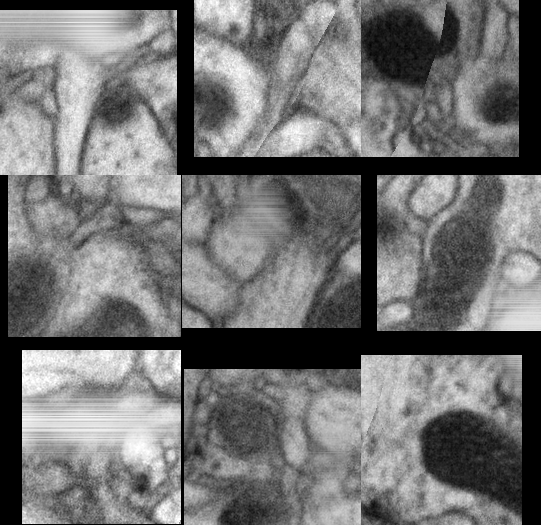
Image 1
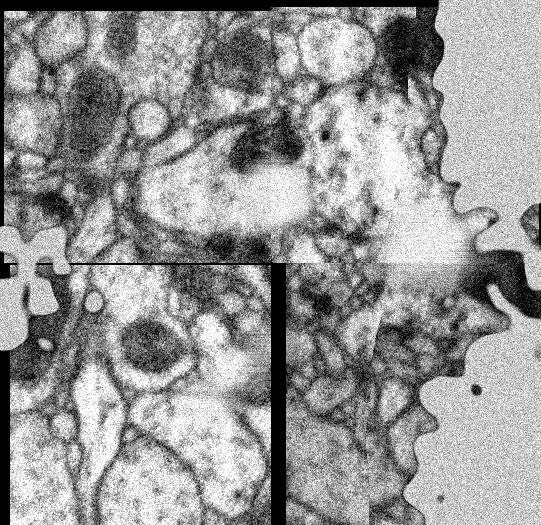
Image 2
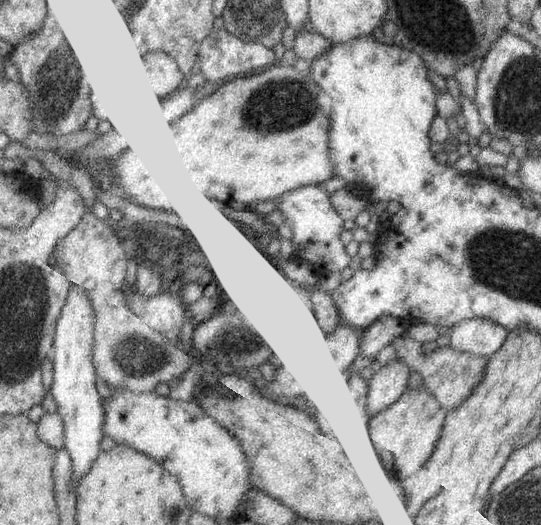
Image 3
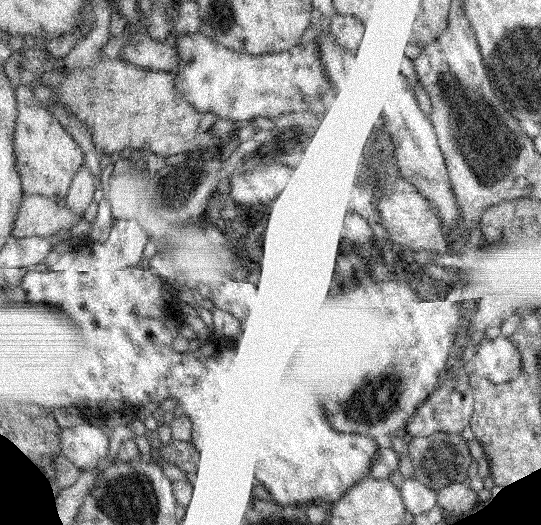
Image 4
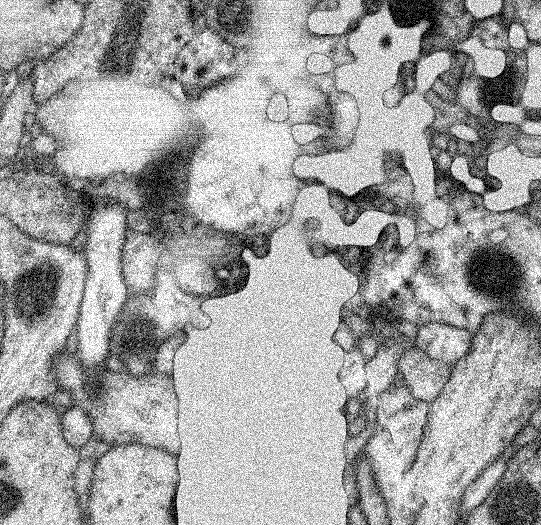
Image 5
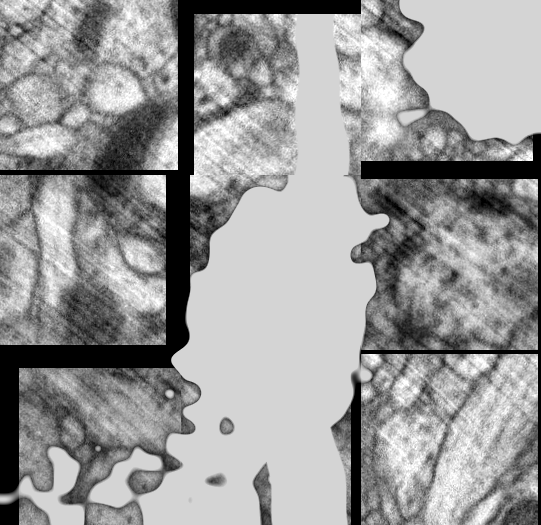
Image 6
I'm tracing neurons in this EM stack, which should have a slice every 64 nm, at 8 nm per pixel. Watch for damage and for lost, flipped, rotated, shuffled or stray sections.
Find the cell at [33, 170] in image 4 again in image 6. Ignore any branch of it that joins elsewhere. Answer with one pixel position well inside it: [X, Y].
[406, 450]

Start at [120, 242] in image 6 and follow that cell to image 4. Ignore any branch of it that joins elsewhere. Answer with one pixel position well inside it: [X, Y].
[354, 229]

